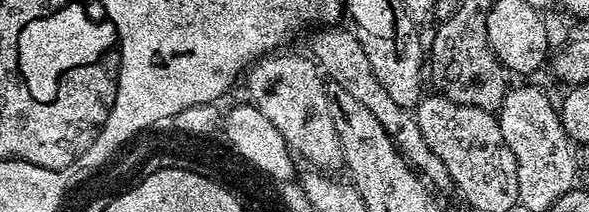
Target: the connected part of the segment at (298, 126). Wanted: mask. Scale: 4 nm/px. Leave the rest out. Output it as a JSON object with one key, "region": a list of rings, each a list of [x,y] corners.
{"region":[[[272,52],[259,59],[258,62],[254,63],[246,71],[245,82],[247,78],[247,94],[249,97],[250,105],[256,106],[257,109],[261,112],[261,116],[266,116],[267,119],[273,124],[273,128],[277,128],[277,132],[281,132],[281,136],[287,141],[287,145],[291,147],[292,151],[300,159],[304,158],[308,162],[308,167],[314,168],[319,172],[331,172],[334,171],[334,166],[337,168],[343,166],[343,153],[341,152],[341,140],[337,140],[337,128],[333,128],[333,119],[329,117],[329,104],[327,103],[327,91],[325,89],[325,78],[321,73],[318,65],[306,53],[303,54],[283,54],[287,52]]]}

